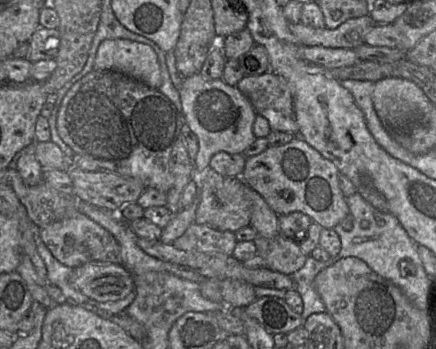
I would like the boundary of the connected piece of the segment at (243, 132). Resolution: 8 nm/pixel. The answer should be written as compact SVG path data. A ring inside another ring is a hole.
M199 73L191 75L182 80L179 93L185 122L197 136L198 150L193 166L198 187L198 175L209 166L215 153L243 154L254 142L253 123L257 113L236 87L226 84L222 78L207 80Z

